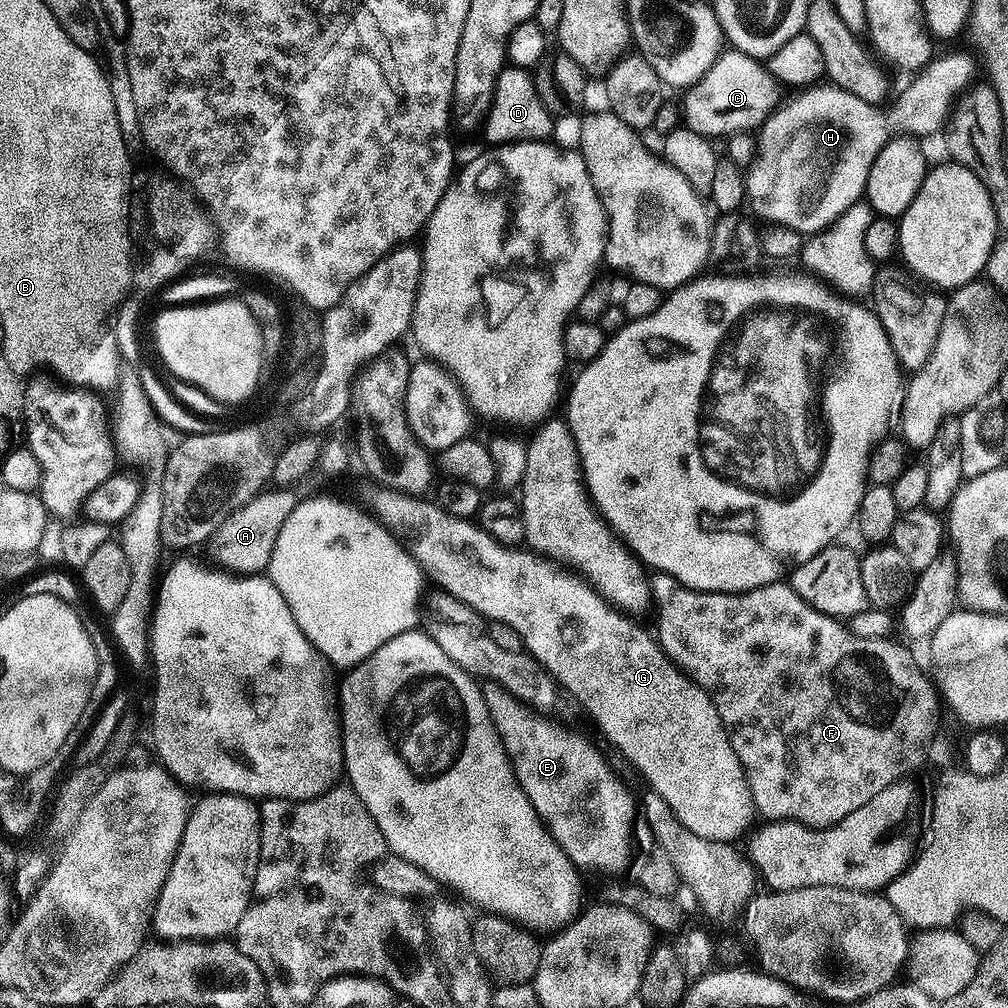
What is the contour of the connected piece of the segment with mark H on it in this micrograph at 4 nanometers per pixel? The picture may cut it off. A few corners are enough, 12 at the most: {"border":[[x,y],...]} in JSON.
{"border":[[831,82],[764,119],[746,204],[815,234],[861,203],[883,107]]}

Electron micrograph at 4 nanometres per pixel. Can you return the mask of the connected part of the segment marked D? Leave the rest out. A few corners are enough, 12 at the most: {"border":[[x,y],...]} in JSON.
{"border":[[505,66],[486,109],[488,146],[547,141],[553,113],[533,73]]}

